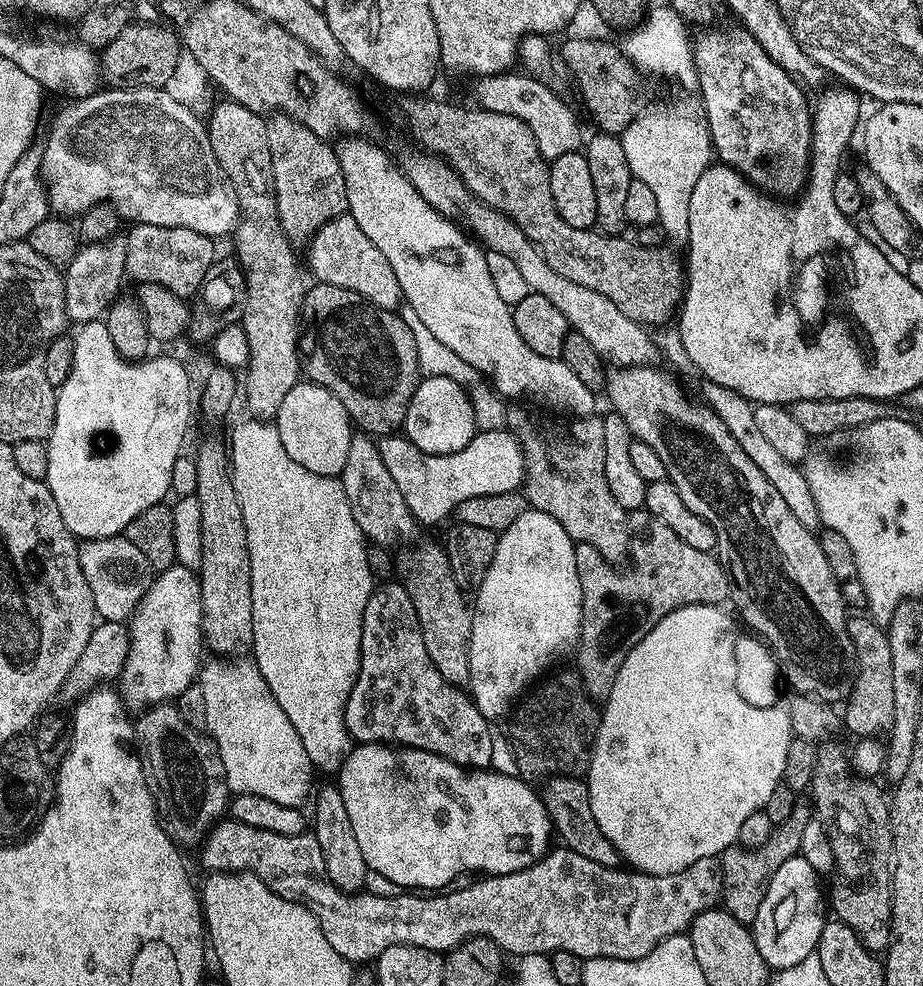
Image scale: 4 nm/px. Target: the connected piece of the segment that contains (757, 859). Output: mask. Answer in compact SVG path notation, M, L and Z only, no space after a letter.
M796 810L784 824L773 827L770 838L766 838L762 847L746 849L733 846L720 853L718 857L720 873L724 876L722 904L729 914L737 916L741 923L751 925L758 914L758 906L762 906L766 886L770 878L774 878L778 866L782 866L782 862L786 862L799 853L805 819L805 813L802 814L800 810Z

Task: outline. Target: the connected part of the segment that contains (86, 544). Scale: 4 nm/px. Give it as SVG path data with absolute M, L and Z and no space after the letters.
M126 536L81 541L78 546L79 565L94 600L97 617L103 621L127 621L154 579L152 564Z

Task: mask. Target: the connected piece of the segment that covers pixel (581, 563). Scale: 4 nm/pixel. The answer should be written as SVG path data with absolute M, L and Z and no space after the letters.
M640 510L631 517L630 528L634 535L630 540L630 561L632 560L632 569L629 572L619 572L619 567L613 566L609 561L602 558L602 554L598 554L598 550L594 550L594 546L589 544L576 544L576 565L578 566L578 582L582 586L582 619L580 620L580 642L574 649L574 657L576 656L576 668L580 671L579 683L585 692L592 697L593 700L600 702L608 695L612 684L616 680L618 670L622 666L622 662L626 662L626 658L630 654L630 650L634 650L634 646L638 646L638 642L642 642L642 638L646 638L646 634L650 634L650 630L654 630L654 626L658 622L662 622L662 618L666 618L674 610L685 608L691 604L710 604L713 606L723 605L730 596L730 577L724 570L723 564L713 553L703 552L702 550L694 550L694 546L686 546L686 542L682 542L682 538L678 538L678 534L674 534L674 530L670 530L670 526L666 526L662 522L658 522L658 518L649 516L647 511Z

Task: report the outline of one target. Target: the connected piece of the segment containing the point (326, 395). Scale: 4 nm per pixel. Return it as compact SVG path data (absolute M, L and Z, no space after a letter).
M311 382L296 384L290 390L290 394L282 398L280 413L274 417L274 423L280 431L282 446L286 446L286 454L290 454L290 458L294 458L298 466L306 466L306 470L314 474L339 477L340 471L346 466L346 454L350 454L354 425L346 406L342 406L342 402L331 387Z

